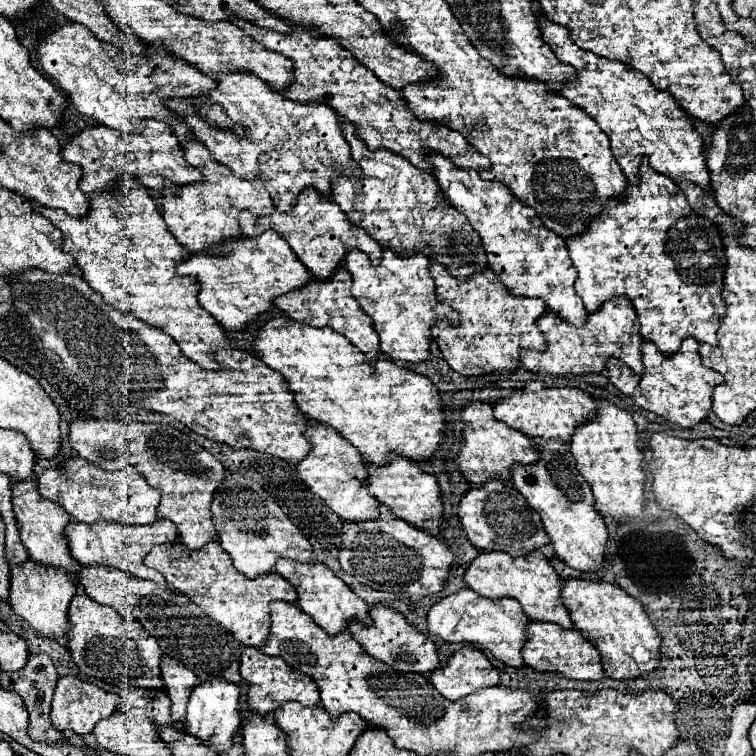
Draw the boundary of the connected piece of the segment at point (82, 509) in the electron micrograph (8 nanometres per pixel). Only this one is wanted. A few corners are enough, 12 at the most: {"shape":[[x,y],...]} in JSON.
{"shape":[[85,459],[37,477],[73,521],[153,523],[161,493],[135,467]]}

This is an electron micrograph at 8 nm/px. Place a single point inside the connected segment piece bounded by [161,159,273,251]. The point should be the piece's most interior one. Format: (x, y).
(203, 214)

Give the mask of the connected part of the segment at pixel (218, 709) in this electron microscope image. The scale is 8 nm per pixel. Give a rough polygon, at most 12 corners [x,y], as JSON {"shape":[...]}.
{"shape":[[223,679],[199,683],[185,731],[231,739],[241,725],[241,689]]}

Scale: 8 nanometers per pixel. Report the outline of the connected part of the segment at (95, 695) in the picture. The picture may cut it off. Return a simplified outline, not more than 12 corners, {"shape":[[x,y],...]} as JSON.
{"shape":[[73,675],[61,677],[51,705],[51,725],[87,735],[119,705]]}

